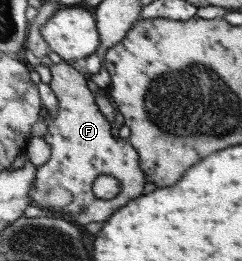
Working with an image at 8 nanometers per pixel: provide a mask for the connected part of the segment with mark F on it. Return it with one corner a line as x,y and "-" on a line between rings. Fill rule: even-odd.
62,62
50,66
50,70
53,79
49,85
57,97
57,110
42,138
51,145
51,156
46,163
36,167
29,197
35,206
48,209
57,217
64,217
73,223
85,226
105,221
117,207
143,193
146,183
139,167
137,150
129,140
113,136
111,122
98,109
87,80
77,69
-
101,175
111,175
121,182
121,191
115,198
100,200
93,193
93,183

